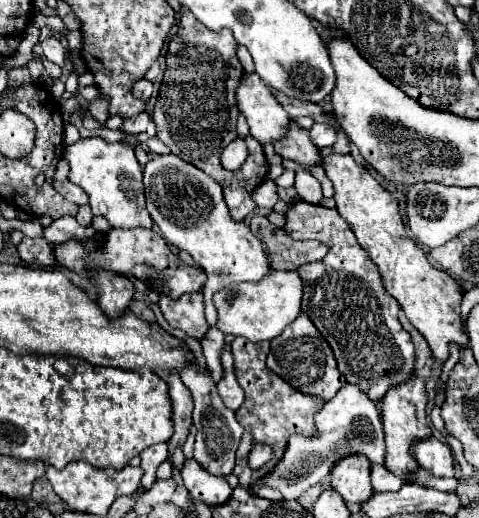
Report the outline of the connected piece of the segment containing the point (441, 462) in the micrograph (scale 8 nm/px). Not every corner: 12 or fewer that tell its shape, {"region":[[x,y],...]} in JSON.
{"region":[[436,437],[412,443],[410,455],[436,477],[454,477],[452,451]]}

